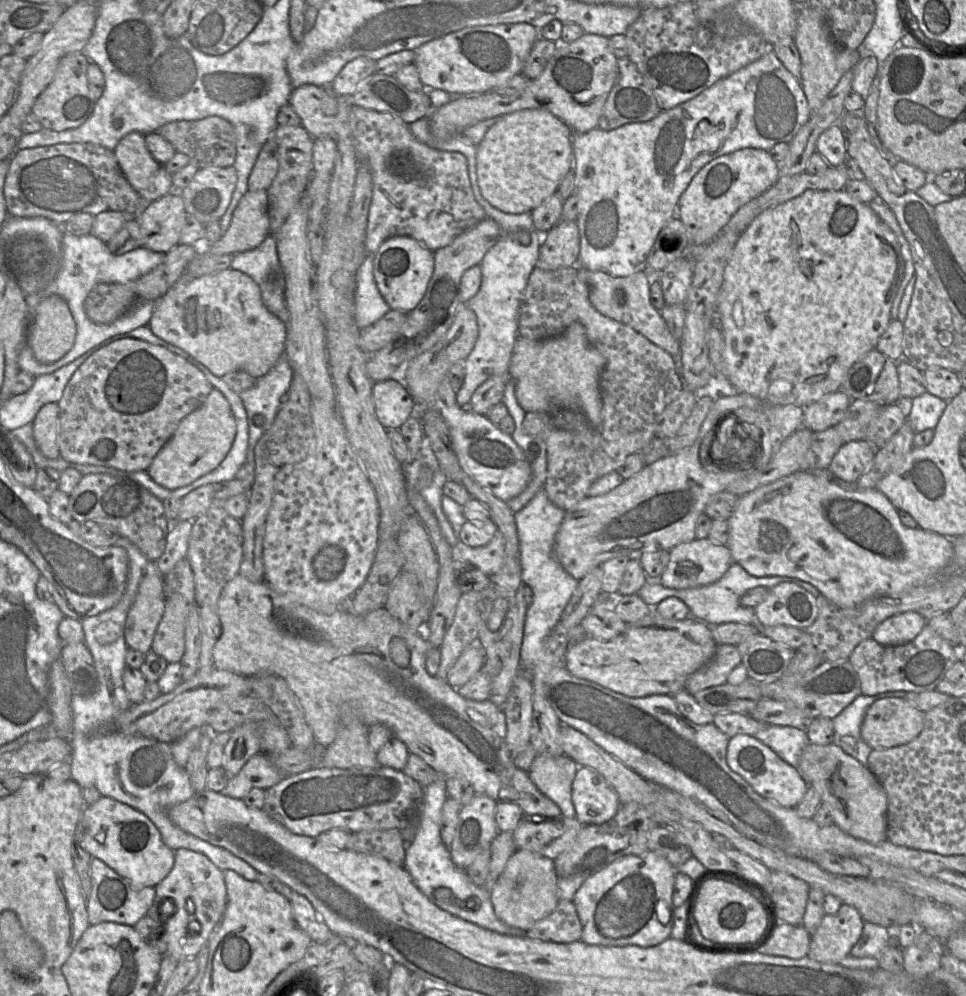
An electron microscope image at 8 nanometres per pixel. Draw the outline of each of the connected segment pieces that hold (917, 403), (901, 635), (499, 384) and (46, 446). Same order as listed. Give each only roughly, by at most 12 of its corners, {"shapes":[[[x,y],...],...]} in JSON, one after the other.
{"shapes":[[[926,391],[899,400],[916,433],[934,429],[948,402]],[[904,612],[881,622],[871,639],[881,645],[912,641],[926,618]],[[510,375],[487,379],[469,408],[485,415],[502,402]],[[58,403],[41,407],[32,422],[36,445],[59,457]]]}

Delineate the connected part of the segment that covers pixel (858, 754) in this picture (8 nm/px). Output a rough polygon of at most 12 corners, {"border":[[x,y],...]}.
{"border":[[905,691],[860,694],[832,719],[833,744],[867,766],[872,748],[861,737],[867,709]]}

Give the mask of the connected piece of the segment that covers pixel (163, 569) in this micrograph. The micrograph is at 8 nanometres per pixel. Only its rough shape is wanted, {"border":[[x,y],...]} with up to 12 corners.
{"border":[[191,521],[171,523],[165,550],[152,563],[163,576],[186,558]]}

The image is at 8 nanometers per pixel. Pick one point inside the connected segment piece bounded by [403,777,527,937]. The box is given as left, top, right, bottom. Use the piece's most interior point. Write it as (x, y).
(428, 861)

